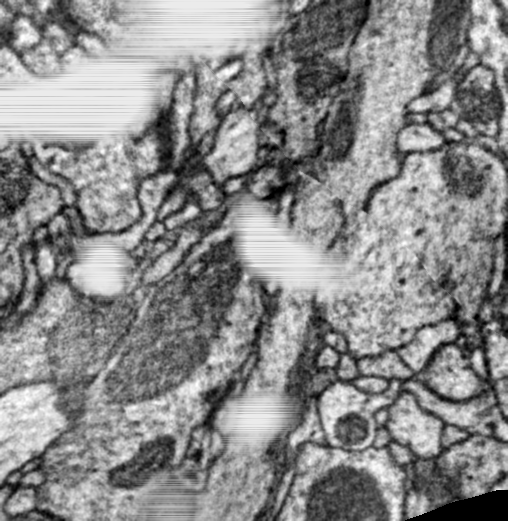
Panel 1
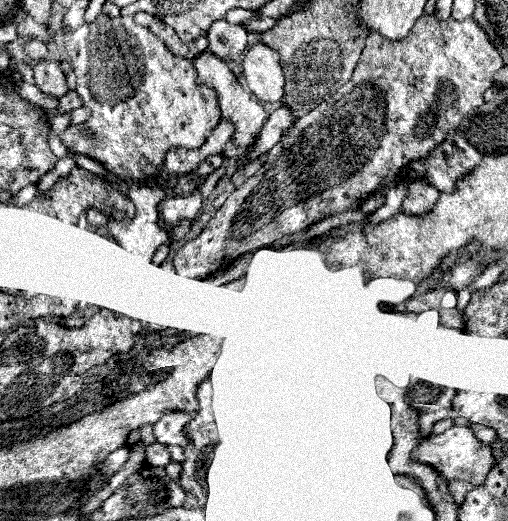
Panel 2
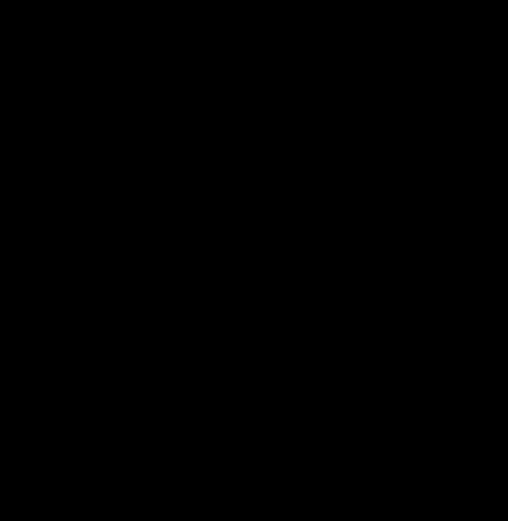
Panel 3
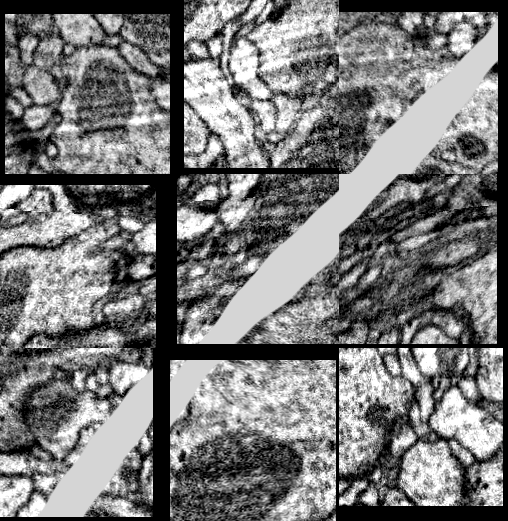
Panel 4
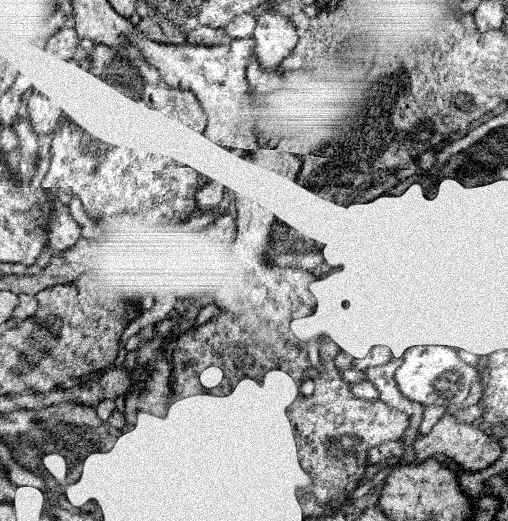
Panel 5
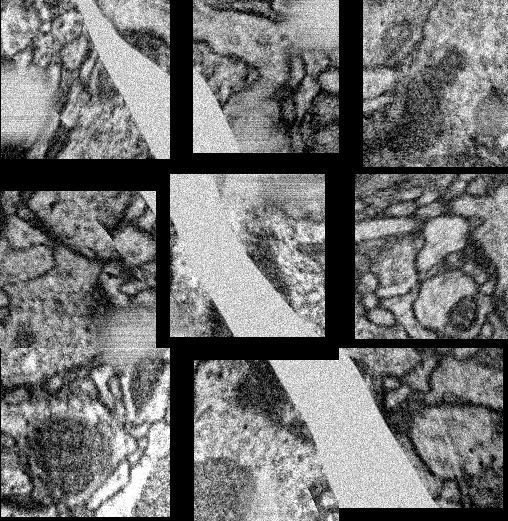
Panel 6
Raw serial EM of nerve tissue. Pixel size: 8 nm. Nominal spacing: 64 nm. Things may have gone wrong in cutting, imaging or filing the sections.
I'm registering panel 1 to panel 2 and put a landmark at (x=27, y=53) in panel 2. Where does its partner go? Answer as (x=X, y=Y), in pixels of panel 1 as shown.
(x=42, y=43)

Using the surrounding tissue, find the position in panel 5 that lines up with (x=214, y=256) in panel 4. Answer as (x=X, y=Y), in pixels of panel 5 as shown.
(x=193, y=296)

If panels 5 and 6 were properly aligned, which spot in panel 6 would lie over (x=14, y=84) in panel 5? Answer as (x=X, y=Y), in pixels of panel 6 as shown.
(x=37, y=33)

